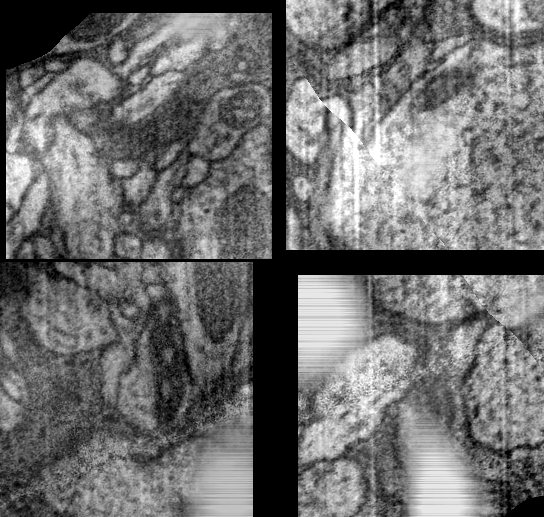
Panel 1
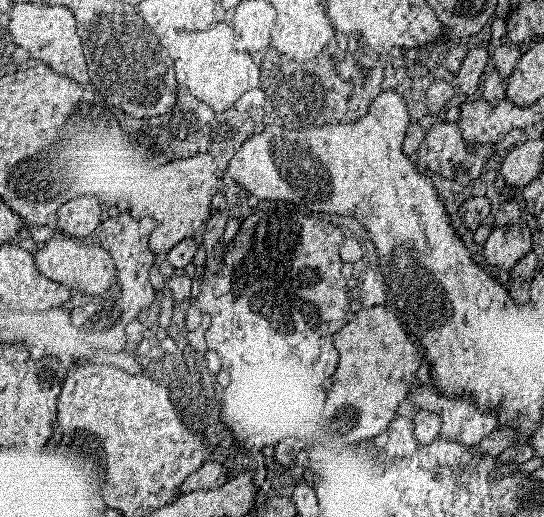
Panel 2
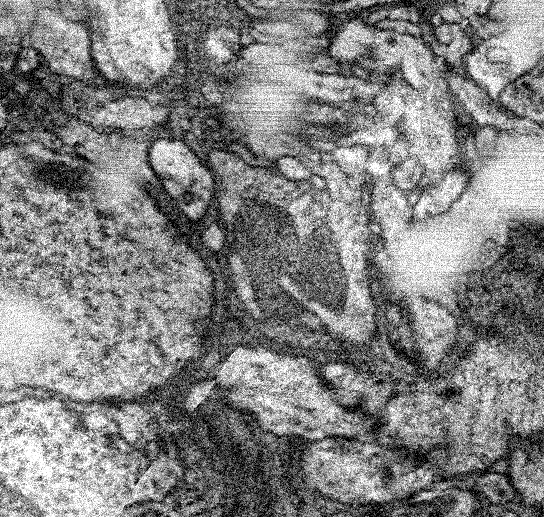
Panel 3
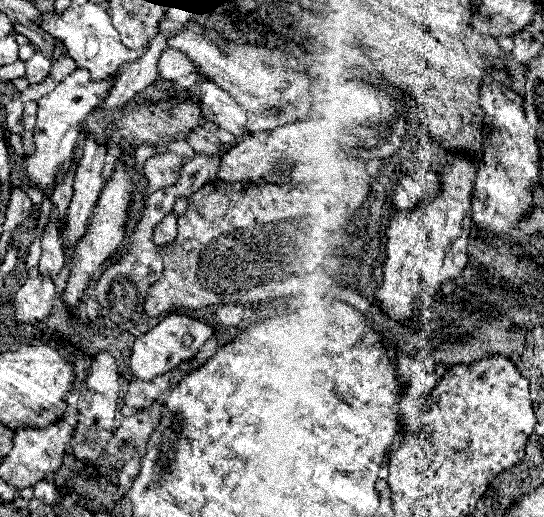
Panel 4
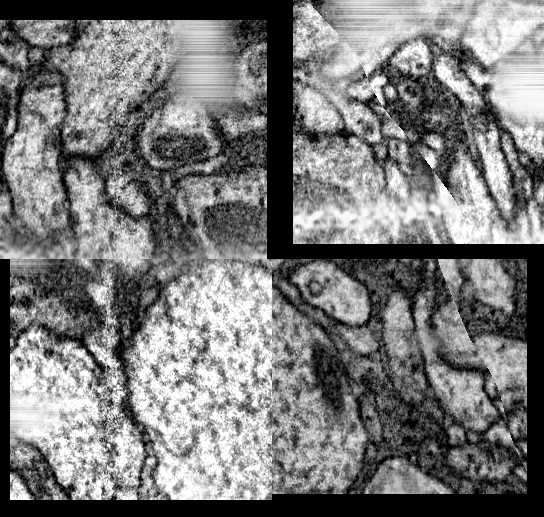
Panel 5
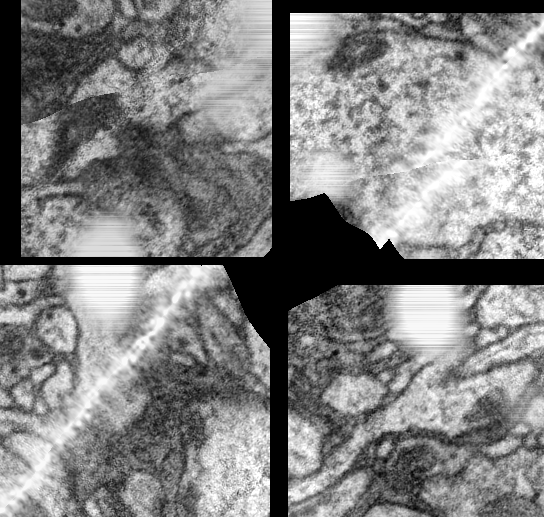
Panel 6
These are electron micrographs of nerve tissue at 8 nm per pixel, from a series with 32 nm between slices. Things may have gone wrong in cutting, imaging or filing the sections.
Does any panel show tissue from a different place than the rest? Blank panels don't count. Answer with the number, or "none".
2

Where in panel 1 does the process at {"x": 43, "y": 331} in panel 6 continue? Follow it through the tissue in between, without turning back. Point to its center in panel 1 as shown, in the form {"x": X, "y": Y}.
{"x": 46, "y": 251}

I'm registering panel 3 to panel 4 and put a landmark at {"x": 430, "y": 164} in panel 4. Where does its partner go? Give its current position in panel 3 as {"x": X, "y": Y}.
{"x": 373, "y": 395}

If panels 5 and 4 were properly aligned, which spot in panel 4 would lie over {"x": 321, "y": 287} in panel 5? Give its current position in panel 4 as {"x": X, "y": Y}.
{"x": 179, "y": 342}

